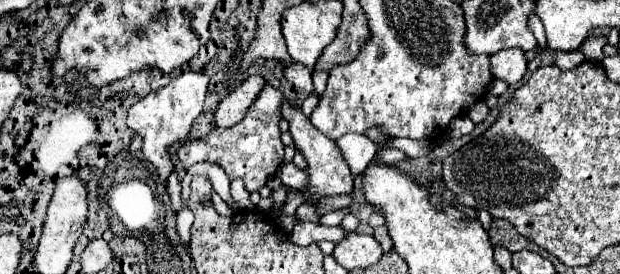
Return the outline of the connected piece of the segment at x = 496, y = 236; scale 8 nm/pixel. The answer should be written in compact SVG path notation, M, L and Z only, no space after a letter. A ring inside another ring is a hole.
M494 219L488 233L490 233L490 241L492 241L494 247L504 245L504 247L508 247L512 253L522 251L522 249L528 249L528 251L538 251L538 253L544 255L544 257L548 255L540 245L534 245L534 241L530 241L528 237L522 237L518 231L514 231L514 227L512 227L508 221Z

